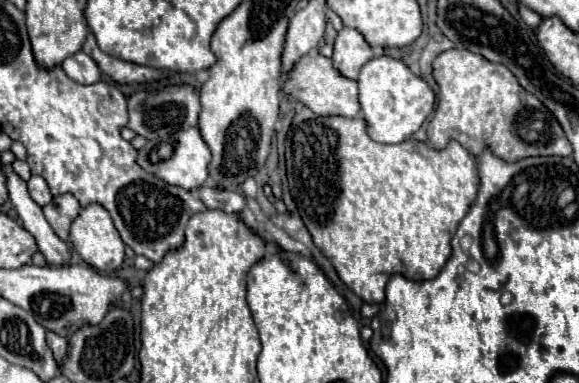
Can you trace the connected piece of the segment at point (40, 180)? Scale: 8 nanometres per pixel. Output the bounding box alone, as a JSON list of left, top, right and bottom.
[28,177,52,207]

